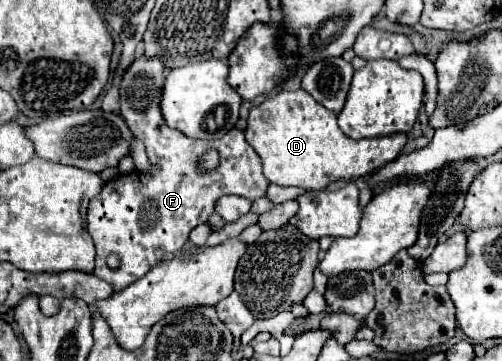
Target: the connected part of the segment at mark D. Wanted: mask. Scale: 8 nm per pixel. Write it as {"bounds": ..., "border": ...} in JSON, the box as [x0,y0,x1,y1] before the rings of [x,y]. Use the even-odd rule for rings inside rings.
{"bounds":[244,88,408,190],"border":[[[298,88],[296,92],[292,90],[282,90],[274,96],[268,96],[262,104],[254,106],[248,116],[248,126],[244,130],[246,142],[256,150],[256,154],[262,160],[264,176],[268,182],[274,182],[278,186],[300,186],[306,190],[324,190],[332,180],[354,180],[362,178],[380,166],[392,162],[404,148],[408,136],[406,134],[390,134],[382,138],[368,138],[368,140],[352,140],[344,136],[344,132],[338,128],[336,114],[326,110],[320,102],[316,102],[308,92]]]}

